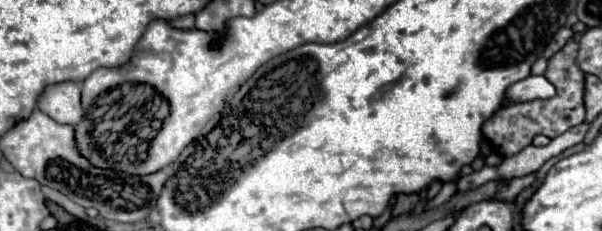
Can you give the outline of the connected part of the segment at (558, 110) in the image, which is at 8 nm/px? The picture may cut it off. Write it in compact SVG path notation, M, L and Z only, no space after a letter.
M570 40L560 52L556 52L548 60L548 68L544 76L556 86L556 96L548 100L532 100L532 102L514 102L504 108L500 108L482 128L484 136L490 140L492 148L500 156L514 156L520 150L524 150L534 136L544 134L548 138L556 138L564 134L566 130L578 126L586 118L586 106L584 106L584 72L576 64L578 56L578 44Z

